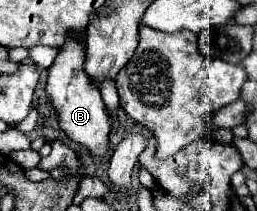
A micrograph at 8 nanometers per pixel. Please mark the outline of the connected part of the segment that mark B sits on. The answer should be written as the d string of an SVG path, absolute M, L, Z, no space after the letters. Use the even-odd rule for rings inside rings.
M67 42L63 50L59 50L55 64L49 68L47 94L51 98L53 110L59 120L59 128L65 132L69 140L87 148L95 162L105 162L109 158L109 134L111 120L107 108L101 100L101 94L95 86L91 86L91 78L83 70L85 62L85 46L83 42Z

